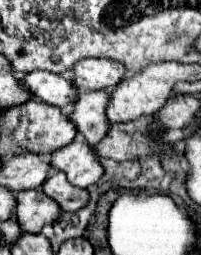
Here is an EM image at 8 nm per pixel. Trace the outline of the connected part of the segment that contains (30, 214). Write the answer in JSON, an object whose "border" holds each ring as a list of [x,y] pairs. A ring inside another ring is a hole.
{"border":[[[20,190],[16,200],[16,218],[20,226],[30,234],[38,234],[44,224],[52,224],[62,216],[58,202],[54,202],[42,190]]]}

